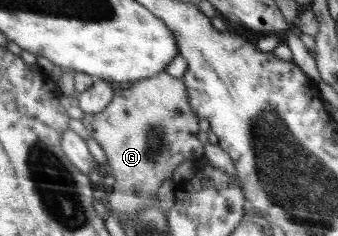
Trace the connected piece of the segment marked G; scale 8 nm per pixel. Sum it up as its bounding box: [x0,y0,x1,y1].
[81,71,204,216]

